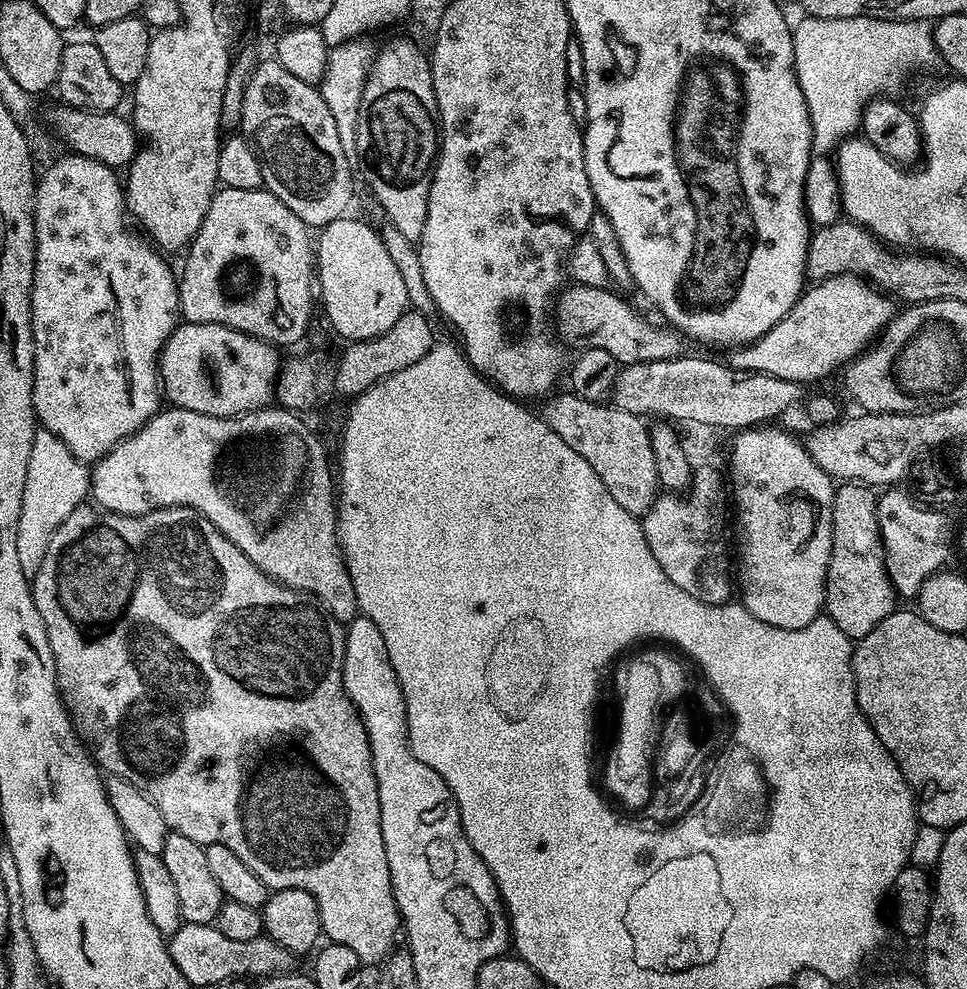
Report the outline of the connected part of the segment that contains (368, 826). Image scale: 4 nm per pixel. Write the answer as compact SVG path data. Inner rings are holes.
M92 502L79 504L74 510L74 514L66 517L66 522L54 530L50 542L46 546L46 558L42 558L42 566L36 576L31 577L32 597L34 606L38 606L38 614L42 614L42 622L46 626L46 638L50 638L50 650L54 654L54 666L56 667L56 685L60 688L60 696L64 700L64 709L68 712L72 720L72 727L76 729L76 735L86 745L91 757L97 765L108 776L117 776L124 779L130 785L137 788L150 802L156 804L158 810L162 812L162 817L168 823L169 829L178 834L186 834L186 838L194 838L194 842L199 844L225 844L262 878L262 882L270 890L278 888L297 888L306 890L318 902L318 914L320 915L320 927L323 935L333 944L350 946L354 954L358 954L361 965L380 966L391 957L396 944L396 931L399 933L402 928L400 911L396 909L396 899L392 893L392 879L390 878L390 866L386 862L386 846L382 842L382 818L380 817L380 803L378 802L378 782L374 774L372 765L372 755L370 754L370 742L364 729L364 724L360 721L360 715L356 713L356 705L344 689L344 679L342 670L344 669L344 633L345 625L334 619L321 605L315 596L310 592L299 592L297 588L287 588L286 585L270 579L270 577L258 570L234 542L219 532L210 522L210 518L203 516L198 510L188 508L184 504L172 504L168 508L159 508L146 514L137 516L127 516L117 512L107 512L102 507Z

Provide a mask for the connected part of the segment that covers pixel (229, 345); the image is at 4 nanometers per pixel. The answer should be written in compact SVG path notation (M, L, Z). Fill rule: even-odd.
M181 322L160 351L158 371L163 395L169 405L194 410L198 414L240 416L244 412L257 412L260 408L269 407L276 395L276 378L282 371L282 356L276 352L279 352L277 345L267 344L265 340L259 340L230 326Z

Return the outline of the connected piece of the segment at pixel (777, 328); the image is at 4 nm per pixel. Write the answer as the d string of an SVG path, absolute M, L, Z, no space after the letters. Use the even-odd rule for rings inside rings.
M835 276L829 280L813 283L797 300L792 309L784 315L766 334L753 344L733 348L727 353L726 362L743 372L761 372L774 378L786 378L795 384L811 385L811 380L820 380L832 371L843 369L855 356L875 341L894 315L893 301L878 288L873 288L863 276Z

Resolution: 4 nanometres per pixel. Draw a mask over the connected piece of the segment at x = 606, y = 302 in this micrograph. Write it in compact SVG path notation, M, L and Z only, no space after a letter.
M577 283L571 287L565 287L554 304L554 324L561 337L585 340L585 345L606 350L606 354L614 357L620 366L674 359L685 351L685 337L675 328L659 328L651 324L646 317L639 316L622 297L615 296L620 294L611 287L595 288Z

